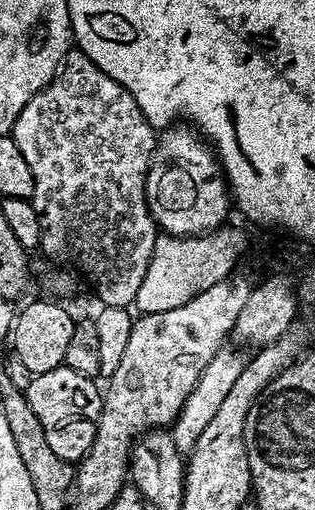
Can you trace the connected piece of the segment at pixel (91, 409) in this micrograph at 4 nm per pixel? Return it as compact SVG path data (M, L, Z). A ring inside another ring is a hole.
M61 365L49 372L34 375L25 391L29 408L33 408L37 420L41 420L49 448L53 448L61 460L78 464L89 452L97 436L97 424L103 411L103 394L99 384L96 379L81 376L81 372L73 372L73 368Z

